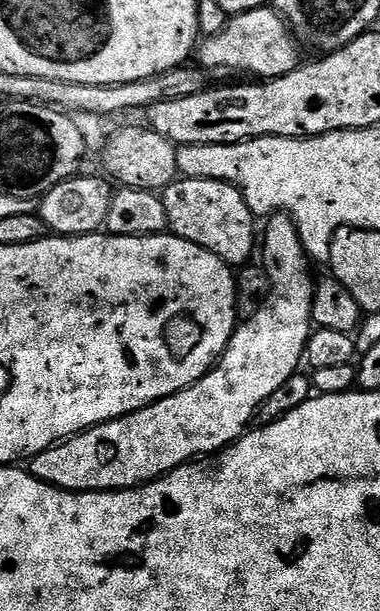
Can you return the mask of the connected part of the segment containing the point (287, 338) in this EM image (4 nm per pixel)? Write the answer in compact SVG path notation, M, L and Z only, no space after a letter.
M276 212L266 219L267 231L261 234L261 254L263 250L263 259L261 265L263 270L269 276L269 284L271 291L265 300L265 304L256 314L250 315L246 320L240 321L235 328L235 335L229 340L227 347L223 349L223 354L219 357L219 361L211 367L211 371L201 380L197 380L189 388L185 388L176 394L170 394L168 398L161 399L160 402L152 402L149 406L143 406L137 412L127 414L123 418L114 418L111 422L103 422L100 426L92 426L90 430L82 430L80 434L74 434L72 438L68 438L56 445L49 447L48 450L42 450L40 454L30 459L29 469L31 475L40 478L43 482L47 482L50 486L60 486L62 490L132 490L134 486L142 486L145 482L154 482L155 479L163 477L170 470L184 465L192 460L202 459L204 456L214 456L219 451L224 450L226 446L236 442L238 438L242 438L245 431L252 425L253 419L259 413L260 404L270 396L275 389L281 388L281 384L285 384L285 380L289 380L289 376L293 376L300 369L301 363L304 361L307 352L307 341L311 338L313 323L311 321L311 313L313 312L313 300L315 299L316 279L311 279L312 263L307 257L307 250L301 244L301 236L295 227L295 221L291 219L291 215L282 212Z

